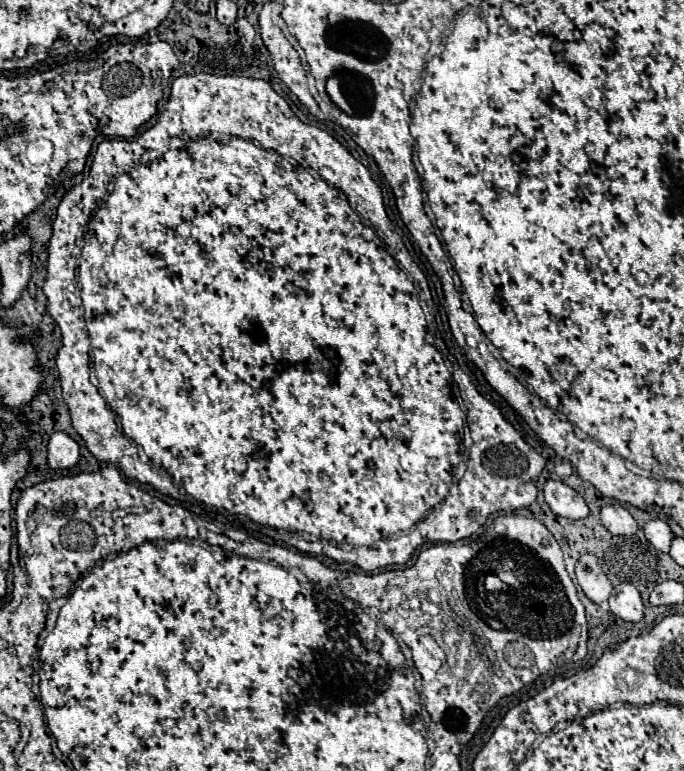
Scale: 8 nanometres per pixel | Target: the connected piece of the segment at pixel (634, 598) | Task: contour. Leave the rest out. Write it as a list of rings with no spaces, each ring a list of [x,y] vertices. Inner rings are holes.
[[[628,582],[616,586],[610,596],[610,612],[626,622],[640,622],[644,612],[640,592]]]

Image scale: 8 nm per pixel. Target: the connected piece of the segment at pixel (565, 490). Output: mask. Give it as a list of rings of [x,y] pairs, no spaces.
[[[560,480],[546,482],[544,500],[556,516],[570,518],[570,520],[580,520],[588,516],[588,506],[584,504],[584,498]]]

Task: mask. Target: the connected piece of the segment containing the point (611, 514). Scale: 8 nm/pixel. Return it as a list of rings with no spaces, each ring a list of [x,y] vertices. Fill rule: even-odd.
[[[610,504],[602,508],[602,524],[610,534],[616,536],[632,536],[636,534],[636,520],[622,504]]]

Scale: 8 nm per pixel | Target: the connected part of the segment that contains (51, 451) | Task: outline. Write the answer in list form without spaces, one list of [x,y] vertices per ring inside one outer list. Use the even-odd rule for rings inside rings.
[[[56,432],[48,440],[48,466],[58,468],[72,468],[80,458],[80,446],[64,432]]]

